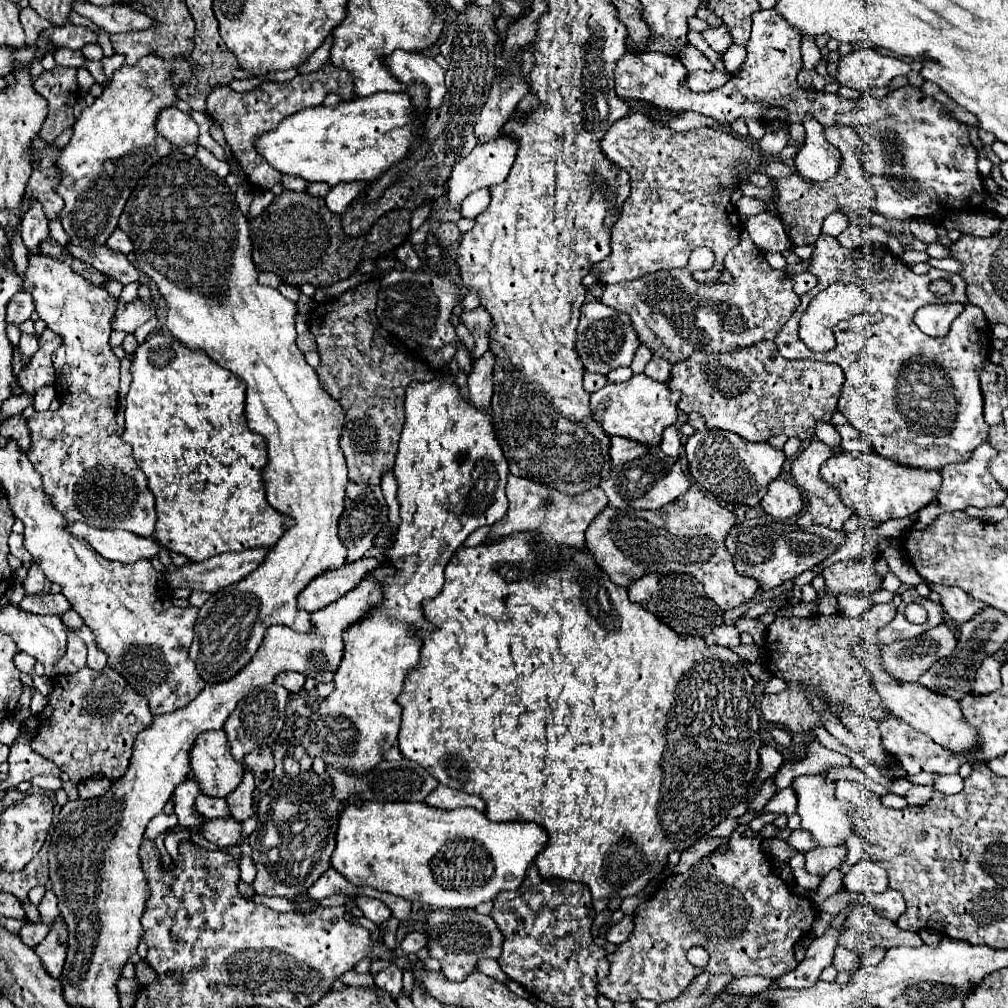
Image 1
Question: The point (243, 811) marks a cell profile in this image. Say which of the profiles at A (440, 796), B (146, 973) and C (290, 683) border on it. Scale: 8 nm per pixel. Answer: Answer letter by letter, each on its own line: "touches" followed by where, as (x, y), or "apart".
A: apart
B: apart
C: apart

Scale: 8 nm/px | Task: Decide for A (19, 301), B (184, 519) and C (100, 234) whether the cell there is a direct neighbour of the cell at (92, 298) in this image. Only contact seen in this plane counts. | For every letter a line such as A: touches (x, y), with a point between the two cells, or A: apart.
A: touches (30, 296)
B: touches (143, 473)
C: apart

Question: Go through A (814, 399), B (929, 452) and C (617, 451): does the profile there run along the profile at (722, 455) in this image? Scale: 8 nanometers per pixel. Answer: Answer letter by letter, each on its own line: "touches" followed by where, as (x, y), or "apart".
A: touches (737, 435)
B: apart
C: apart

